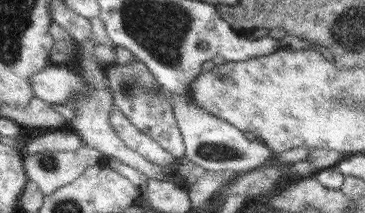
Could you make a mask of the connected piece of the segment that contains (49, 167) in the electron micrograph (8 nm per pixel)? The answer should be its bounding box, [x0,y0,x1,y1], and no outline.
[24,145,102,195]

